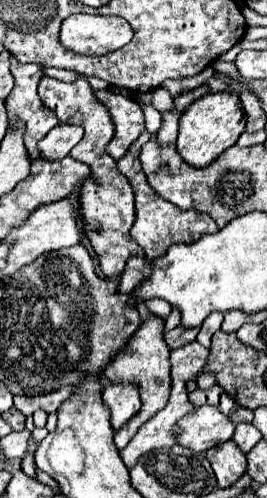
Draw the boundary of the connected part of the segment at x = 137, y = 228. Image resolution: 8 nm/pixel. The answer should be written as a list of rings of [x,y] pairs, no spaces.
[[[145,130],[137,142],[129,148],[129,152],[117,162],[117,168],[127,176],[127,180],[131,182],[133,186],[133,192],[135,192],[135,222],[131,226],[131,236],[133,240],[147,252],[147,258],[149,260],[155,260],[159,256],[163,256],[167,252],[167,248],[171,244],[177,244],[177,242],[197,242],[201,236],[205,234],[213,234],[219,230],[219,226],[207,216],[207,214],[201,214],[197,210],[179,210],[175,204],[159,198],[151,186],[147,184],[147,178],[141,170],[141,162],[139,162],[139,154],[141,154],[141,146],[147,143],[147,140],[151,138],[151,134]]]

